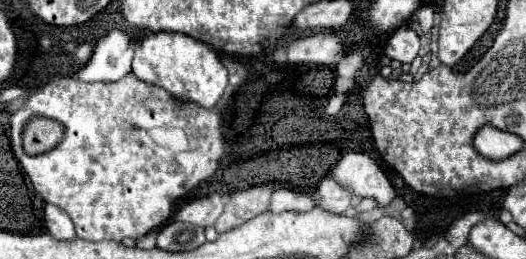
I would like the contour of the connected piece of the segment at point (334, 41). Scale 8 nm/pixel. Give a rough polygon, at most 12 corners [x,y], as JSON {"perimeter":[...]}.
{"perimeter":[[310,35],[286,49],[290,65],[334,67],[344,57],[334,35]]}

